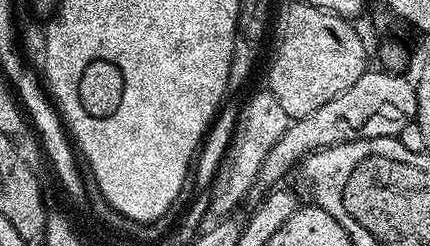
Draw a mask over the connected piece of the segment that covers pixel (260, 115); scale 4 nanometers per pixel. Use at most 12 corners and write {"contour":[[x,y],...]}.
{"contour":[[267,88],[239,107],[206,194],[213,219],[259,179],[288,113]]}

